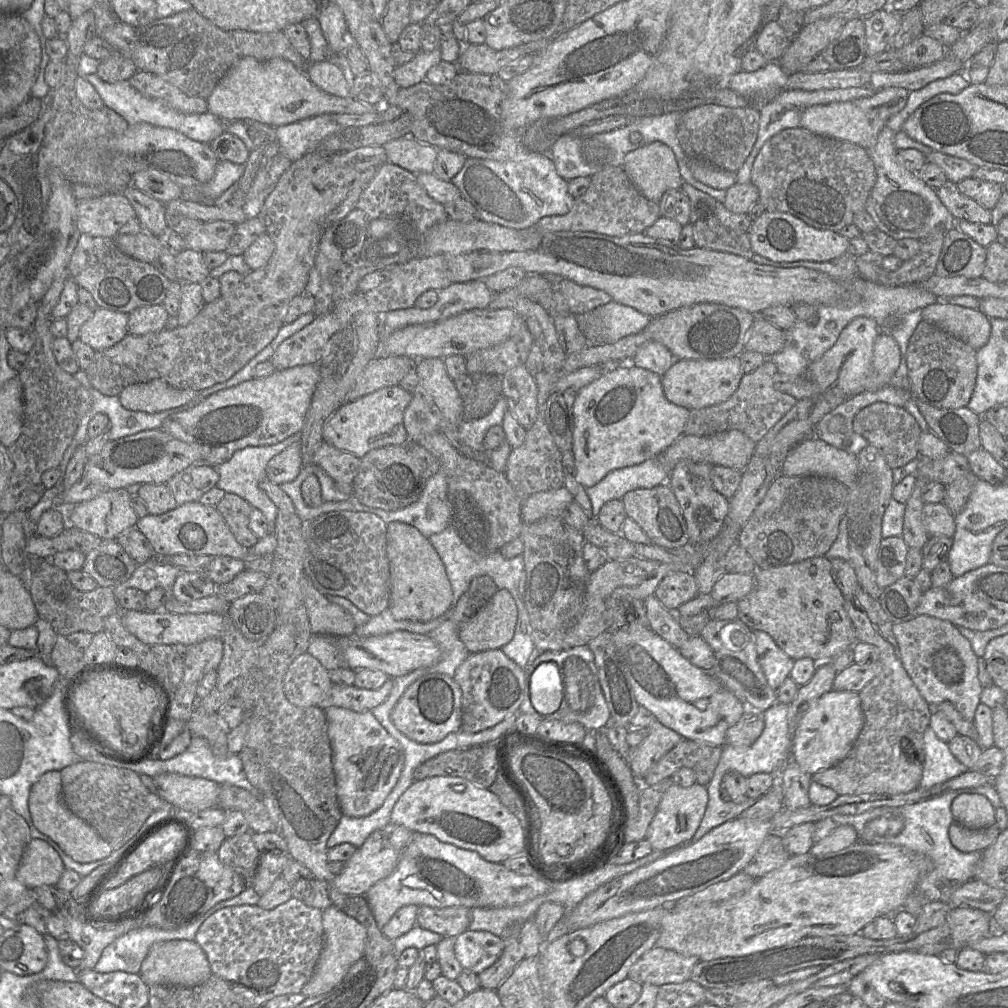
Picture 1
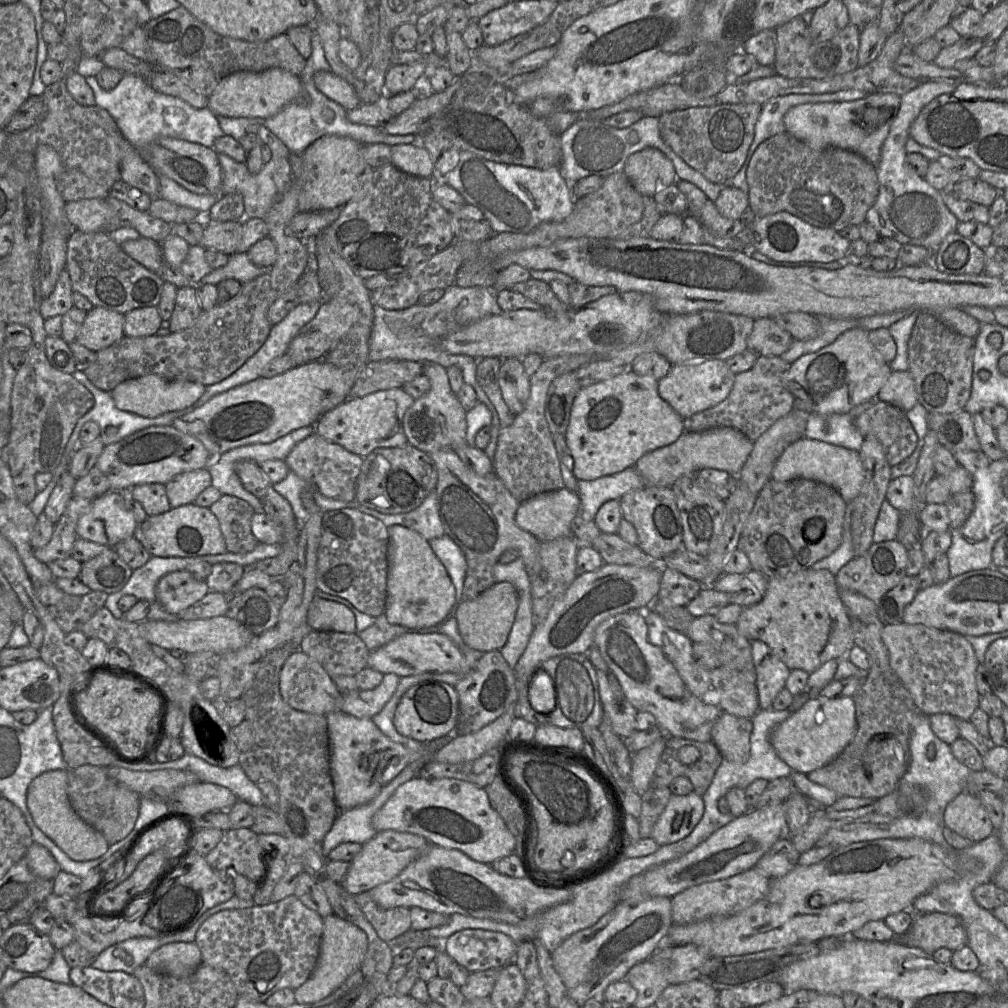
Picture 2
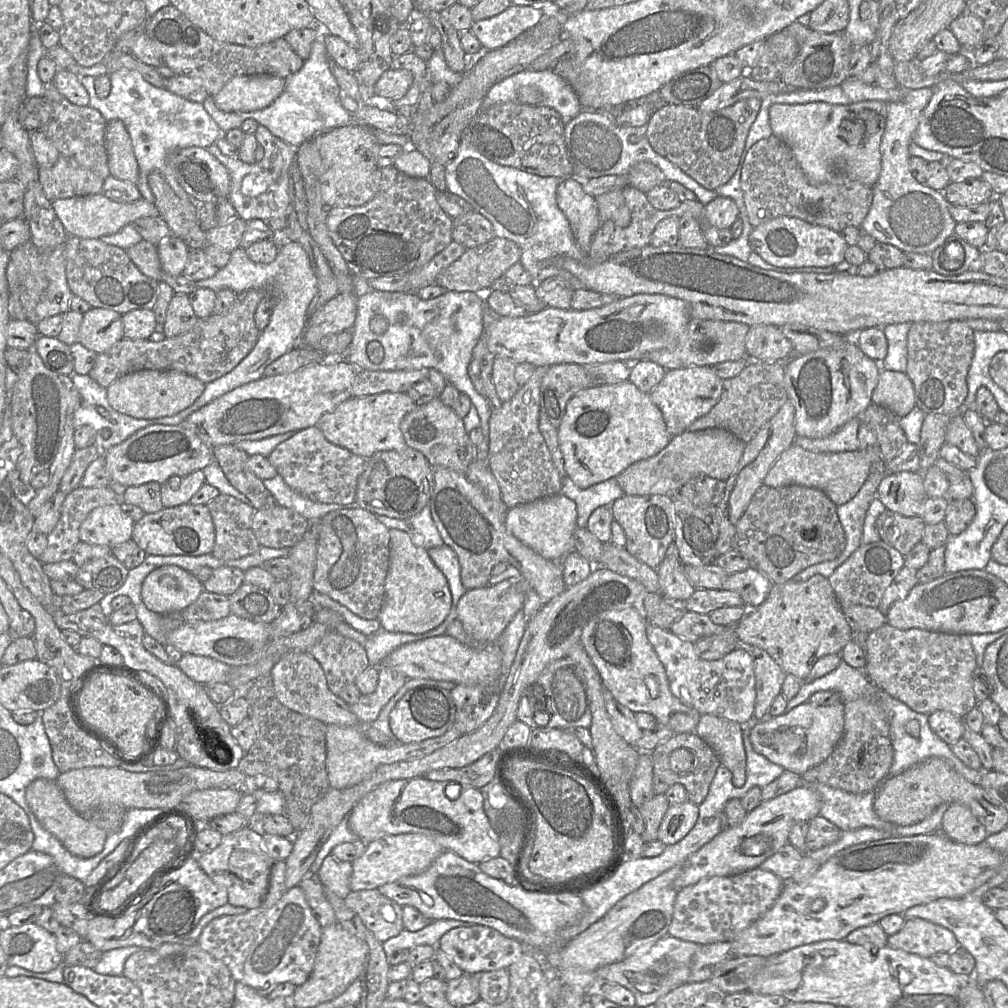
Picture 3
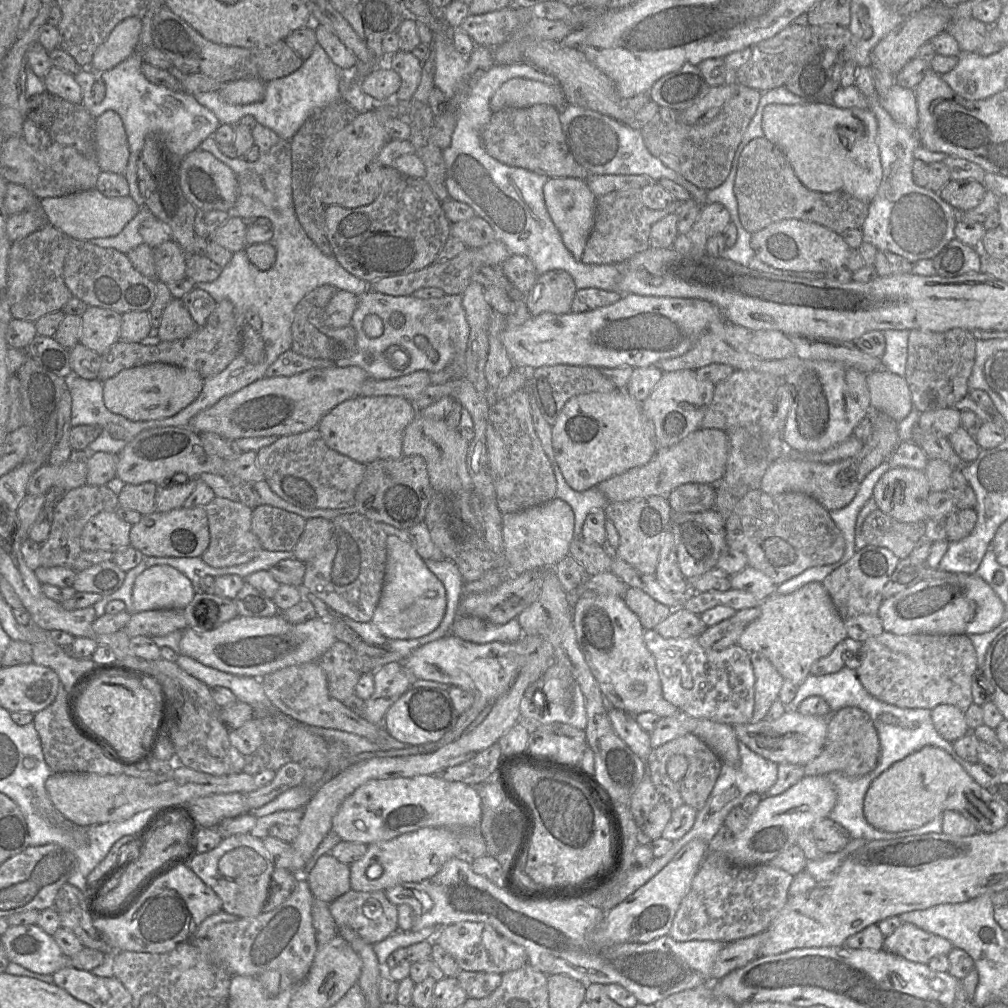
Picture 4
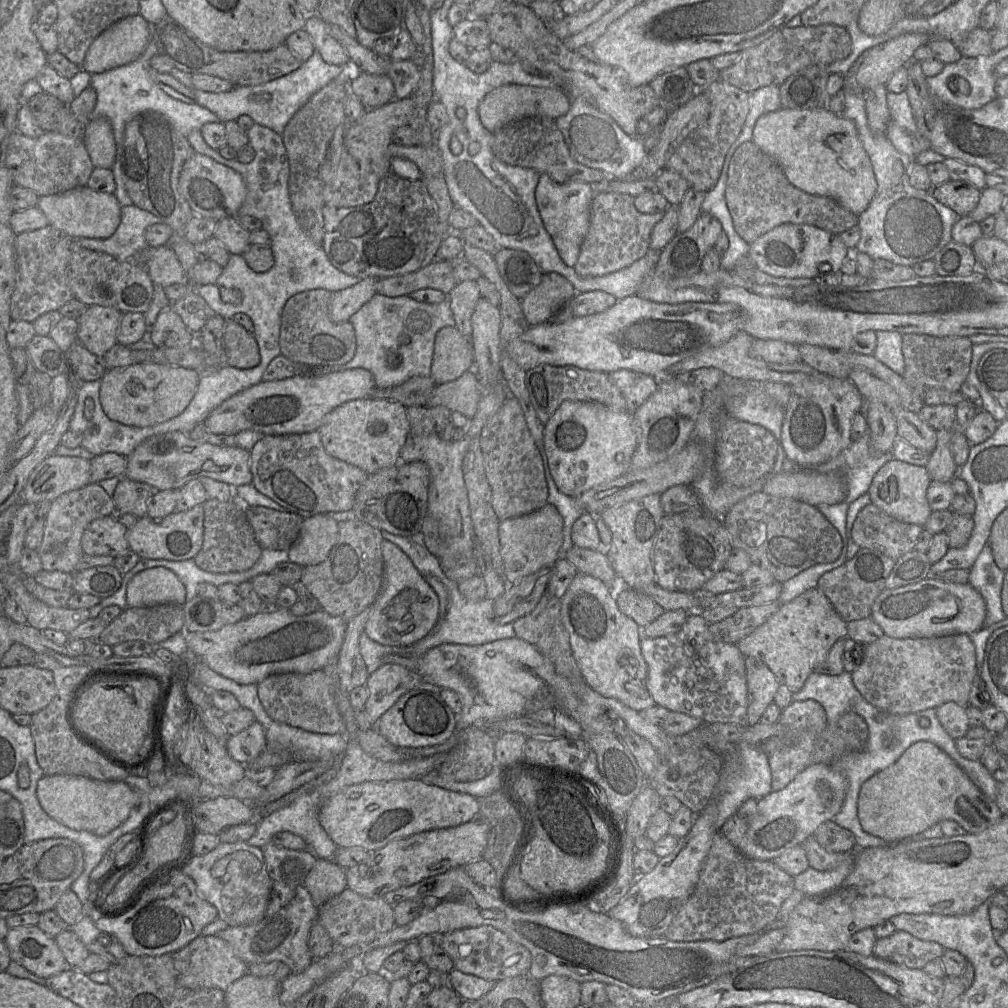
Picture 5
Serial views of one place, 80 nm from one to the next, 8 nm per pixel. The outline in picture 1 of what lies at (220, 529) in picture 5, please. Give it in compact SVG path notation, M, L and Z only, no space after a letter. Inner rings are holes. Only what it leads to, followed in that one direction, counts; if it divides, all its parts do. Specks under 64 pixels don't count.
M226 493L215 507L239 544L251 548L257 543L256 535L249 528L252 506L246 500L236 494Z

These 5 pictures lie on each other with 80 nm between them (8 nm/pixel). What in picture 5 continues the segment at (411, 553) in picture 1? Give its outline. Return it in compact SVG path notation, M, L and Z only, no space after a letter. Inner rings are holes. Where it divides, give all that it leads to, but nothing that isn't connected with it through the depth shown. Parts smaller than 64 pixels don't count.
M383 540L383 583L364 627L373 641L392 647L409 647L427 636L440 621L439 598L413 565L410 558L395 544Z

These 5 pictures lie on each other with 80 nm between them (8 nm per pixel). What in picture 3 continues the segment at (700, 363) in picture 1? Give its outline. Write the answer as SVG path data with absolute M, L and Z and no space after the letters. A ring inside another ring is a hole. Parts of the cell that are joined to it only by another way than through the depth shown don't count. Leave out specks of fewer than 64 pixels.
M691 366L667 370L660 383L649 393L660 409L668 432L672 437L682 434L698 418L707 414L719 401L724 380L716 375L712 366Z

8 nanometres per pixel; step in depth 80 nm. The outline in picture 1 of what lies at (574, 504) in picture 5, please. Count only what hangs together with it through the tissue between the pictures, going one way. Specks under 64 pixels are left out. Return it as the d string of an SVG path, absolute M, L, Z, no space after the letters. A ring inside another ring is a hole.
M657 458L608 473L596 485L585 488L592 507L591 519L595 520L608 501L622 499L626 493L635 489L649 489L665 484L669 475L670 471Z

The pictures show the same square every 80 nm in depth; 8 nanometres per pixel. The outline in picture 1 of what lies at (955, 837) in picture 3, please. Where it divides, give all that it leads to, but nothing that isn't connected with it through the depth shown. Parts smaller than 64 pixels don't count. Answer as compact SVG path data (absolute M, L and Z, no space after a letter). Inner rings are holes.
M962 793L952 802L954 821L970 829L988 828L995 824L995 808L981 794Z

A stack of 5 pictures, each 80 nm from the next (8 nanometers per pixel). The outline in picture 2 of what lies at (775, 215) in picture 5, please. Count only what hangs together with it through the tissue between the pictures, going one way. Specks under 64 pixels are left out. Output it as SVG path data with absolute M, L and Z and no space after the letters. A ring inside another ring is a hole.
M787 132L774 135L757 147L746 180L749 209L757 218L788 212L810 225L837 232L864 222L879 193L877 167L861 155L838 147L814 150Z

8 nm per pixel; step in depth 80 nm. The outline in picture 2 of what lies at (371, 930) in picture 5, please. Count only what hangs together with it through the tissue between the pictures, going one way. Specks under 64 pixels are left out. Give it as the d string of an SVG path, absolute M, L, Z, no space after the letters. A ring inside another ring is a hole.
M369 892L357 894L354 899L383 941L388 942L411 929L409 908L383 909L376 904Z

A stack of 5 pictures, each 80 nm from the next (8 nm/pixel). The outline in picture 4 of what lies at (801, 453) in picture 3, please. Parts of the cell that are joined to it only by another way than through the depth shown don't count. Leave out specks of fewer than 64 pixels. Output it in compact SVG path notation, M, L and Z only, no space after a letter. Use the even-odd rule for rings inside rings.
M875 426L872 428L869 439L857 454L834 463L810 462L782 455L767 468L760 482L760 489L771 495L800 492L813 497L828 511L848 505L867 474L888 459L900 443L897 432L887 433Z

